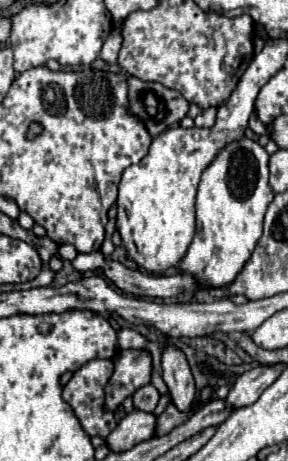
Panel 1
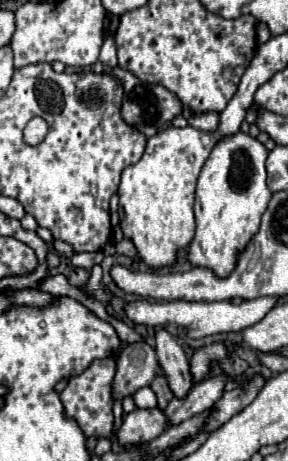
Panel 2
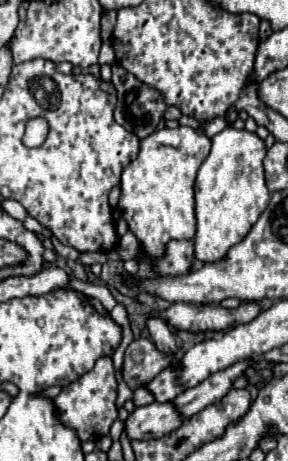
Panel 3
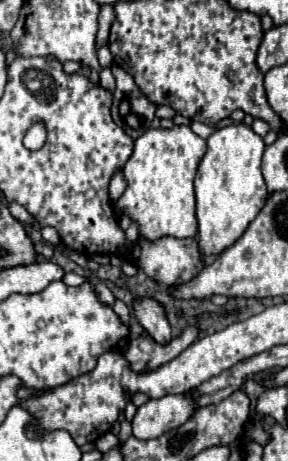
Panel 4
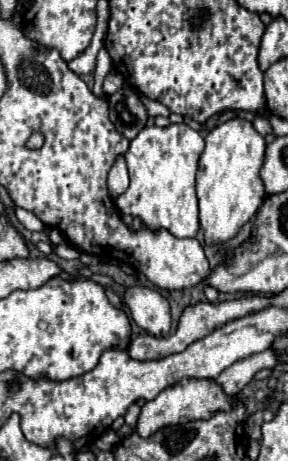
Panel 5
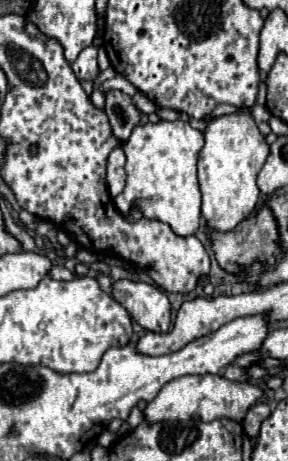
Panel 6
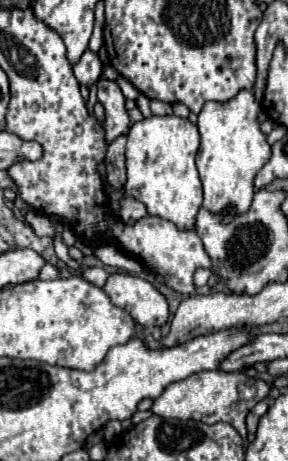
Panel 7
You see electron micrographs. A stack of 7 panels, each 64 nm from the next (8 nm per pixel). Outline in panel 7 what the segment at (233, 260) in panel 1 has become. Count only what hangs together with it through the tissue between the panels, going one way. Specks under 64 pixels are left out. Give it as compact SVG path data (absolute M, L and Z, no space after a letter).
M240 92L230 102L208 102L198 114L198 130L200 130L200 152L196 156L196 166L200 172L202 188L204 188L204 204L210 214L222 214L224 224L232 222L236 216L248 212L254 200L254 178L260 168L270 158L270 144L258 126L258 102L252 92Z

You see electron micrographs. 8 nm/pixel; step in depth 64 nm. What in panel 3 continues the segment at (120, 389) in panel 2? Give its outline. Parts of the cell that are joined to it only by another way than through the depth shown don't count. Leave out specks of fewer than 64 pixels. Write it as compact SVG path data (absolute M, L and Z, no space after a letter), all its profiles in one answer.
M138 338L132 340L132 344L124 352L122 380L128 384L128 388L136 390L148 384L156 374L160 374L168 366L170 366L170 356L158 352L150 340Z

